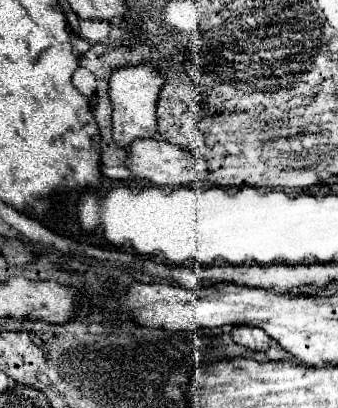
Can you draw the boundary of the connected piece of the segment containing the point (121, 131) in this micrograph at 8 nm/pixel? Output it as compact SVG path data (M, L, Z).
M141 62L137 66L121 66L113 70L109 78L109 100L113 106L113 138L119 146L127 148L133 140L157 134L157 96L165 82L165 76L153 62Z

